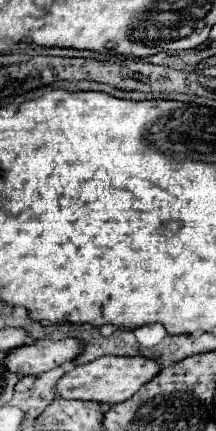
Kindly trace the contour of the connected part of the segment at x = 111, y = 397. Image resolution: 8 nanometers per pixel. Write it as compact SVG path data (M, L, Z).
M99 357L85 365L75 365L67 371L55 385L55 393L61 399L79 399L79 401L97 401L103 405L115 405L137 393L141 385L151 381L159 373L159 365L153 359L145 357Z

